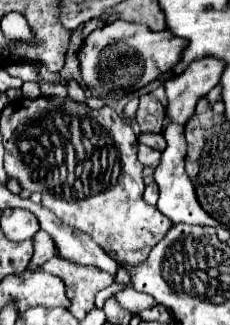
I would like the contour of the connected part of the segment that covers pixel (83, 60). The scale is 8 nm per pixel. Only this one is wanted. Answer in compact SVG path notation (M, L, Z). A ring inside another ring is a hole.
M124 20L108 22L106 26L94 30L78 52L82 80L94 96L108 102L120 100L126 94L150 84L160 74L172 70L180 62L180 52L184 52L184 44L188 44L188 40L180 40L168 30L152 32L148 26Z

